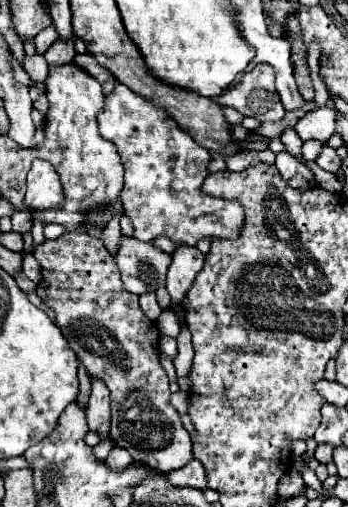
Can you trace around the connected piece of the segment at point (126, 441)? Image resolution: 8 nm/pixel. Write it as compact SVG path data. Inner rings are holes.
M64 233L54 241L44 241L34 249L34 257L42 267L42 281L36 289L38 297L56 311L56 323L68 339L70 349L86 365L90 377L100 377L110 389L112 403L112 429L110 437L116 445L128 449L134 461L146 463L156 471L172 471L190 463L192 441L190 433L184 429L178 411L170 405L168 375L160 365L160 331L158 325L146 317L138 303L138 295L128 293L120 283L120 273L116 263L104 243L86 233ZM148 399L162 417L148 417Z

